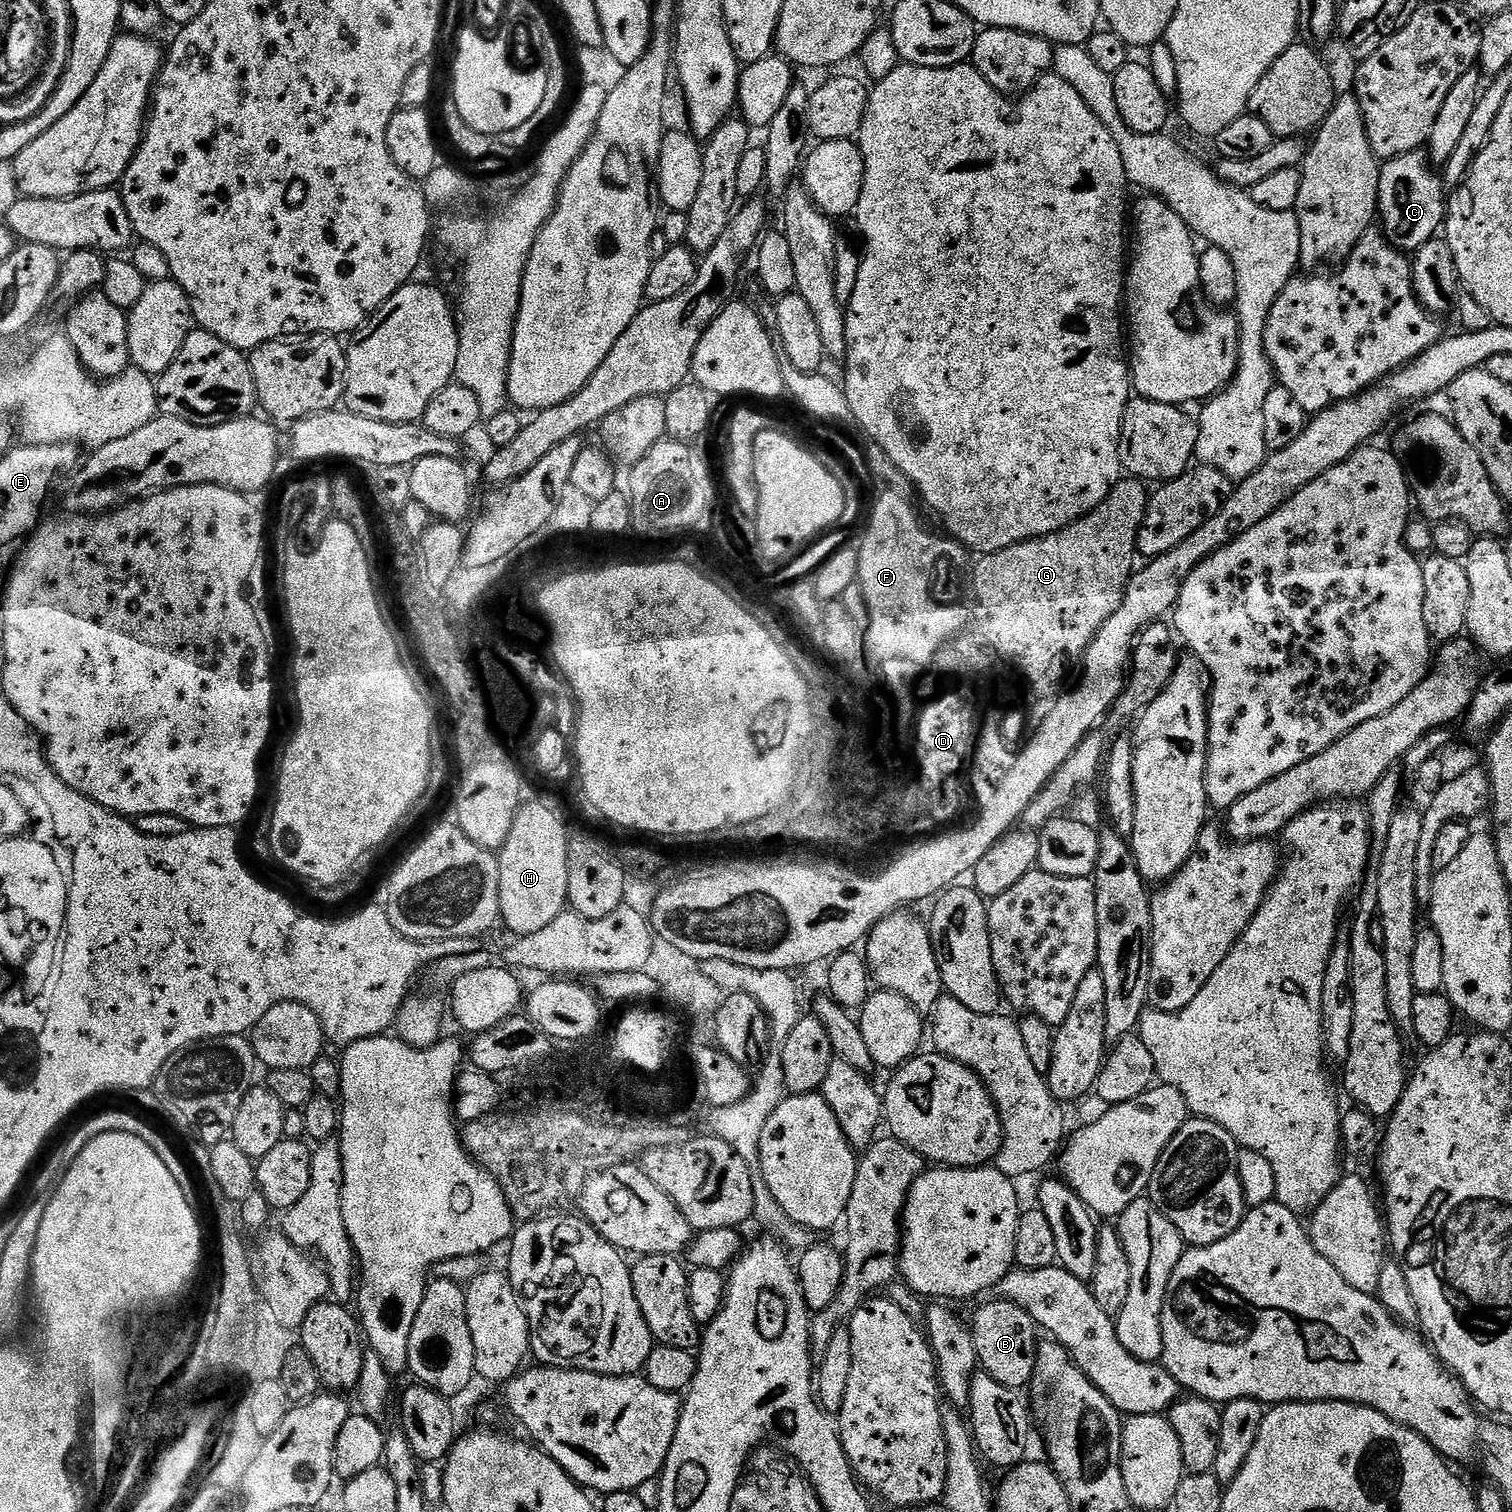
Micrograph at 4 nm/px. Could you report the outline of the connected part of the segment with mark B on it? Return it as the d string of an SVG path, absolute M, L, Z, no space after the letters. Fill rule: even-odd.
M993 1298L977 1310L976 1317L970 1320L970 1327L979 1367L988 1372L994 1382L1002 1382L1002 1386L1027 1389L1032 1382L1038 1347L1038 1329L1030 1314L1014 1302Z

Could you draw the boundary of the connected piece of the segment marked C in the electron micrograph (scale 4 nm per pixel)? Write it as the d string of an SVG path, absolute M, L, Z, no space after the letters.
M1423 151L1407 152L1381 163L1378 220L1379 223L1384 223L1382 232L1391 244L1401 250L1421 248L1441 231L1445 219L1445 185L1441 173L1430 166L1430 161Z

